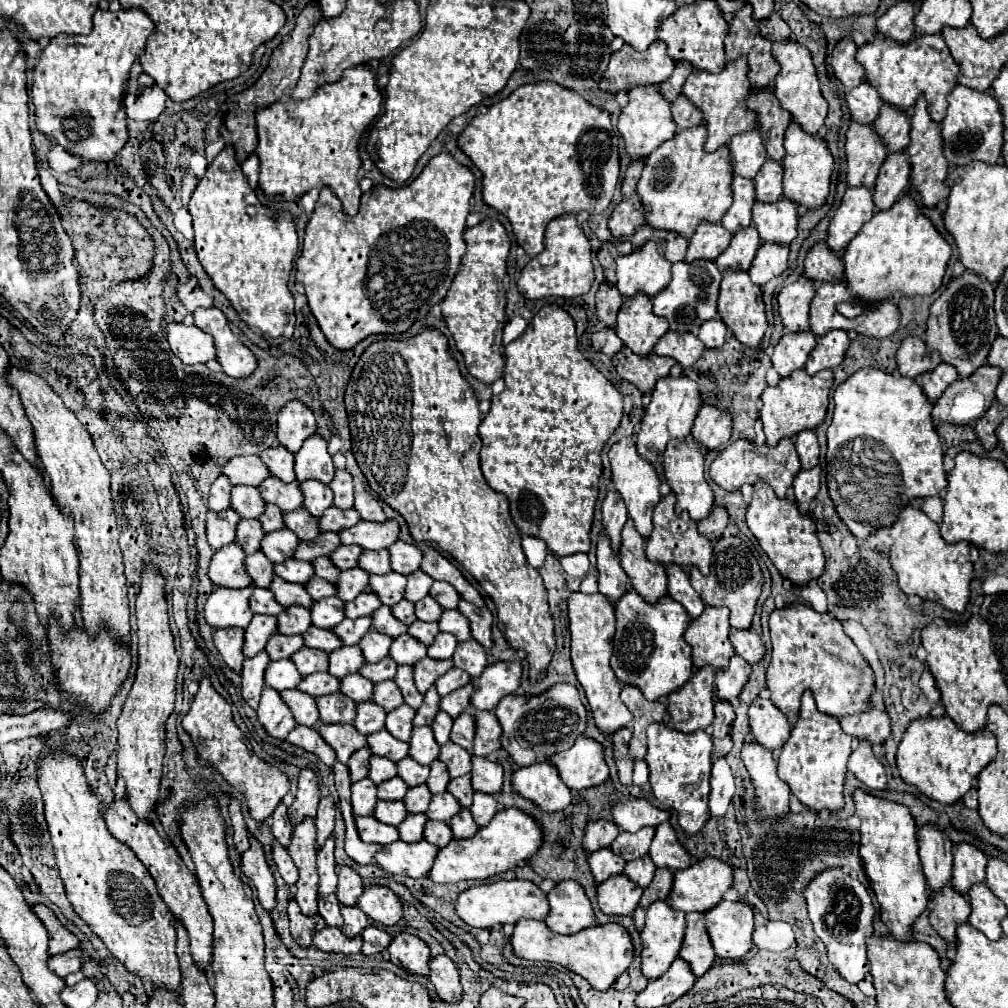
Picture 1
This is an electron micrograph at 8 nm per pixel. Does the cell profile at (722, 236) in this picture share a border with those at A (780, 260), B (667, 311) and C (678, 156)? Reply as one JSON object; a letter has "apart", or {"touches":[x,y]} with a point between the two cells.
{"A":"apart","B":{"touches":[699,259]},"C":{"touches":[702,222]}}

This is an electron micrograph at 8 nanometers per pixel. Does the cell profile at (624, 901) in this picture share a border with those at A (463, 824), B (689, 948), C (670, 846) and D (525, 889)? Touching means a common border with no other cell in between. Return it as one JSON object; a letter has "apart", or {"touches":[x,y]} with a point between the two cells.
{"A":"apart","B":"apart","C":"apart","D":"apart"}

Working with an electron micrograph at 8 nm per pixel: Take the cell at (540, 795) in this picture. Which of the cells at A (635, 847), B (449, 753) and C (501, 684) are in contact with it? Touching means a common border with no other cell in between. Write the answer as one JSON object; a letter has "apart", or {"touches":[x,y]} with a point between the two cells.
{"A":"apart","B":"apart","C":"apart"}

